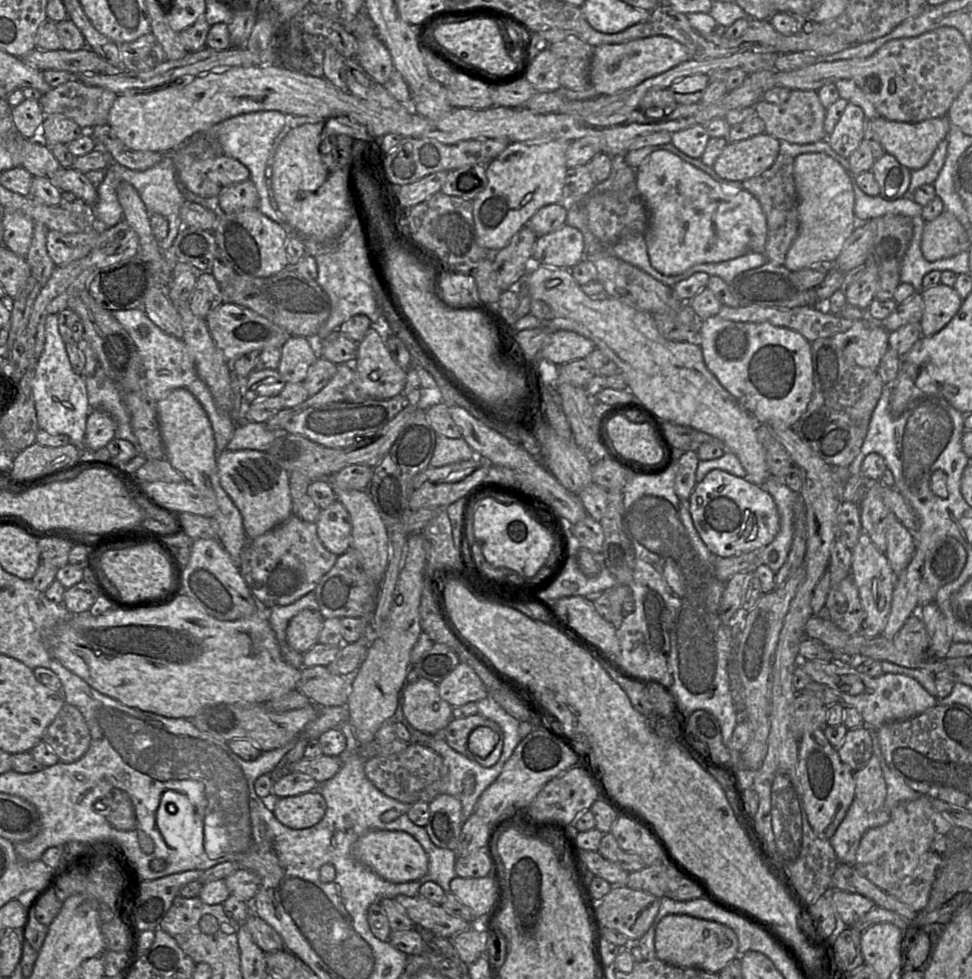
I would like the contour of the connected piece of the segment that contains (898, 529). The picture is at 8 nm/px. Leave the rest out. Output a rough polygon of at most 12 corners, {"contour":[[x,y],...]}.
{"contour":[[899,520],[887,530],[884,553],[897,576],[915,552],[914,535]]}

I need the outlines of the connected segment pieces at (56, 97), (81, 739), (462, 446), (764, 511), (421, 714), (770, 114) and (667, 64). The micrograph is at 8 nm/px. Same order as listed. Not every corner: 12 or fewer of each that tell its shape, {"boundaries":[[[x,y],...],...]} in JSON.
{"boundaries":[[[78,79],[39,99],[86,132],[107,124],[118,94]],[[65,703],[42,741],[61,762],[89,749],[81,712]],[[436,434],[429,466],[437,468],[473,458],[462,437]],[[719,469],[688,509],[717,557],[760,551],[780,530],[772,496]],[[408,683],[402,713],[419,732],[435,735],[453,719],[438,685]],[[791,90],[754,110],[765,132],[792,144],[827,137],[817,91]],[[656,35],[594,47],[598,95],[633,88],[690,60]]]}

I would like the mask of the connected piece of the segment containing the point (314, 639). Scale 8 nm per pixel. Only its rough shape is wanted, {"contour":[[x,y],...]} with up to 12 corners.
{"contour":[[303,609],[286,629],[288,645],[306,653],[319,642],[324,618]]}

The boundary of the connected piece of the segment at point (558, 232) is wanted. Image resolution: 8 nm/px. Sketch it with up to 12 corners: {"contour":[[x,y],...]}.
{"contour":[[568,224],[537,237],[532,264],[571,269],[583,234]]}

